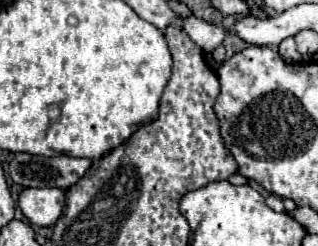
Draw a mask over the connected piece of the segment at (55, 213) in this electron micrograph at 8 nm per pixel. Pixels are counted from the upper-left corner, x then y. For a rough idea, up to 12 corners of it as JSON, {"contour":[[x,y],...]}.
{"contour":[[26,188],[18,204],[30,224],[54,226],[60,188]]}

